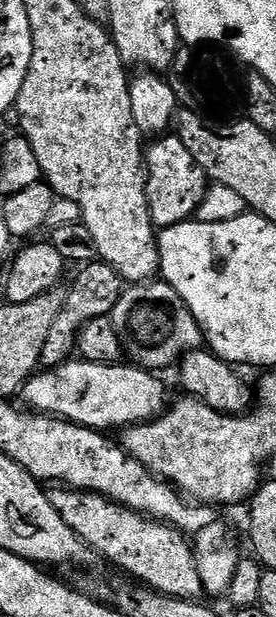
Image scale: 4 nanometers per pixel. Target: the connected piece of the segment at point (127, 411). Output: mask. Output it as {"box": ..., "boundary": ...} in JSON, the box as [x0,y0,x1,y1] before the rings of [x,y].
{"box":[23,358,165,430],"boundary":[[[70,358],[57,368],[47,368],[30,376],[23,389],[24,403],[38,414],[59,416],[85,428],[124,430],[165,411],[165,384],[153,376],[156,375],[152,371],[129,362],[96,364]]]}

